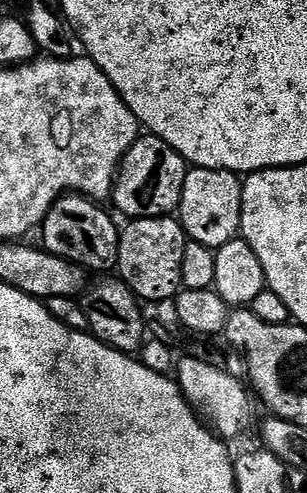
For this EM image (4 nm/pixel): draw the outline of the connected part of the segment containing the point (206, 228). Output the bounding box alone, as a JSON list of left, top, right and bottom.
[176,166,243,251]

